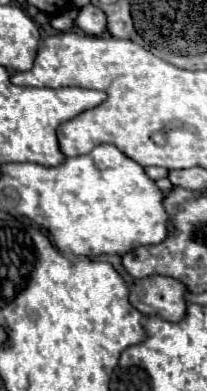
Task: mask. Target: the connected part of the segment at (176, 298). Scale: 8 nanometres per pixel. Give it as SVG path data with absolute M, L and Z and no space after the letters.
M144 277L130 287L130 305L142 315L156 315L166 321L180 321L186 313L184 285L172 277Z

